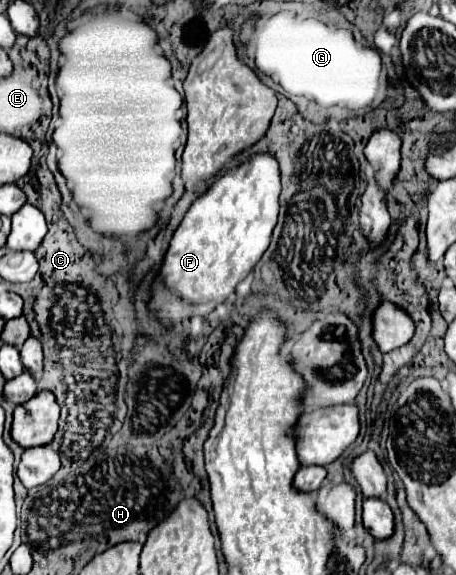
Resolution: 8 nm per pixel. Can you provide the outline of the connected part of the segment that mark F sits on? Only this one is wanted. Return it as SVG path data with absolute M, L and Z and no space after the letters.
M259 154L253 156L249 162L245 162L243 166L219 176L213 182L213 186L191 204L189 212L185 214L183 222L179 224L179 228L171 238L171 246L157 274L165 276L163 286L175 290L175 294L181 298L181 304L189 306L191 310L189 318L195 316L205 318L209 312L213 312L213 308L223 304L235 292L237 284L259 262L259 258L269 246L271 232L275 228L275 220L279 214L279 192L281 192L281 178L277 160L267 154Z

